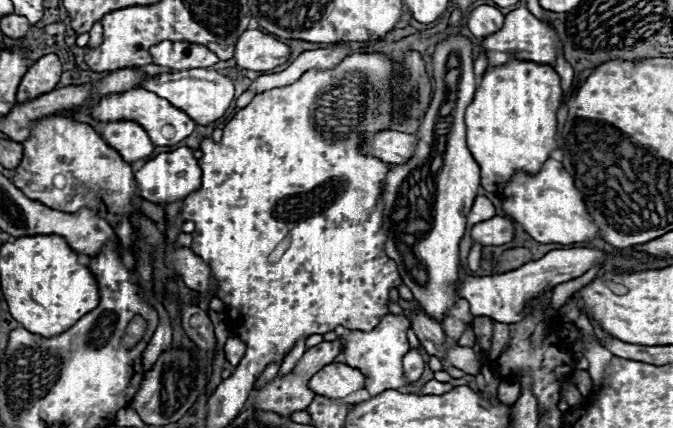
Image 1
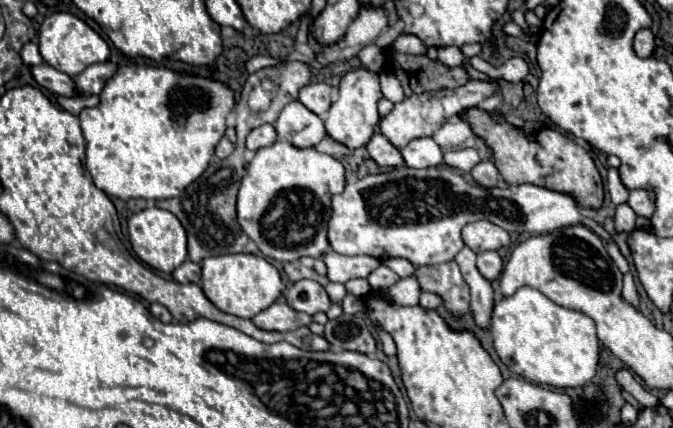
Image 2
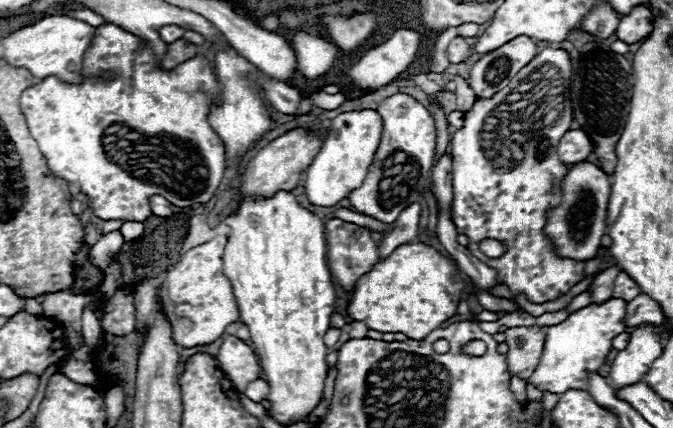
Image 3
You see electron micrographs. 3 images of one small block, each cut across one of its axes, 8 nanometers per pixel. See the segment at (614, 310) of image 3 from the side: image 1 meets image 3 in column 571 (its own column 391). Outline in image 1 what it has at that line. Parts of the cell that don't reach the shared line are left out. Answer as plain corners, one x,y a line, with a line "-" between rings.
388,314
372,332
362,332
362,330
352,330
344,342
344,356
346,364
352,364
352,368
360,368
360,372
366,378
364,388
368,390
370,396
378,396
384,390
398,390
400,386
406,386
406,376
402,372
402,356
410,350
406,330
410,328
410,320
406,316
394,316

